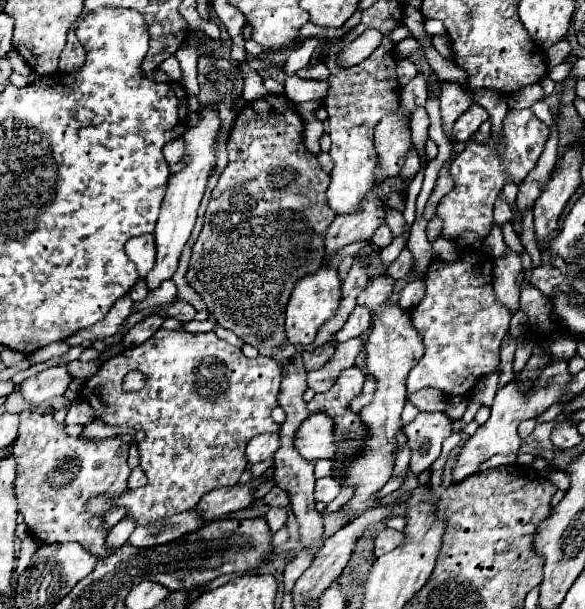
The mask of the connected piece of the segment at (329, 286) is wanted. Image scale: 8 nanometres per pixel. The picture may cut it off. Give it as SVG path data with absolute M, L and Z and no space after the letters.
M322 267L314 275L306 275L294 287L288 307L286 307L286 337L292 345L310 345L312 339L318 335L320 327L332 319L334 311L340 305L340 281L336 269Z

